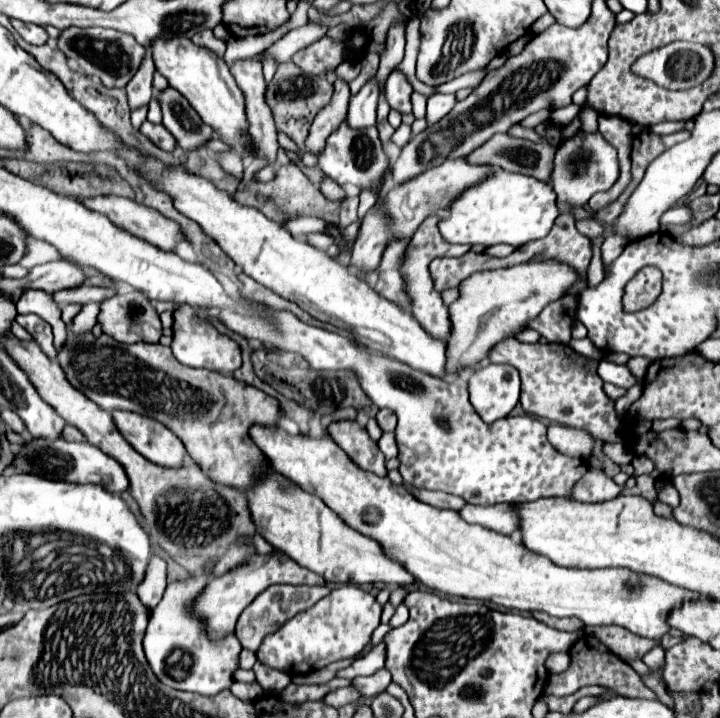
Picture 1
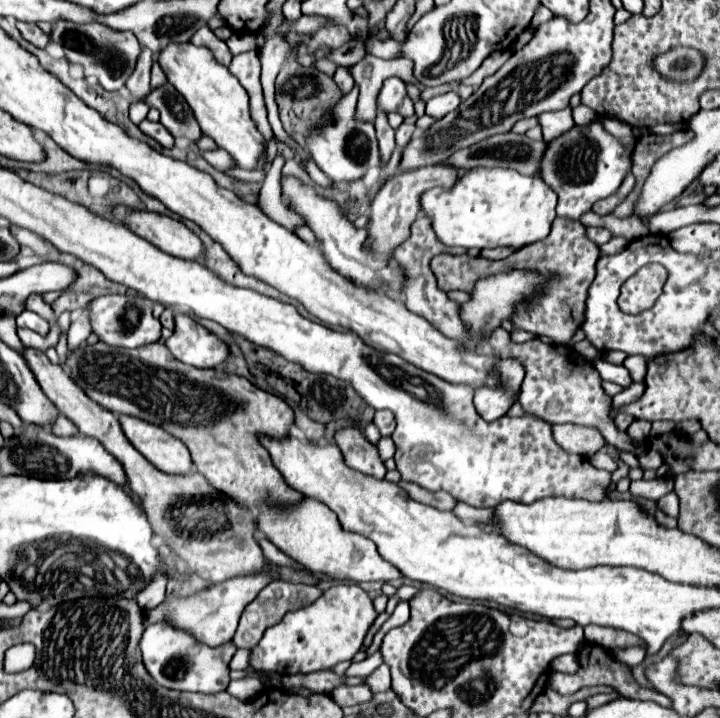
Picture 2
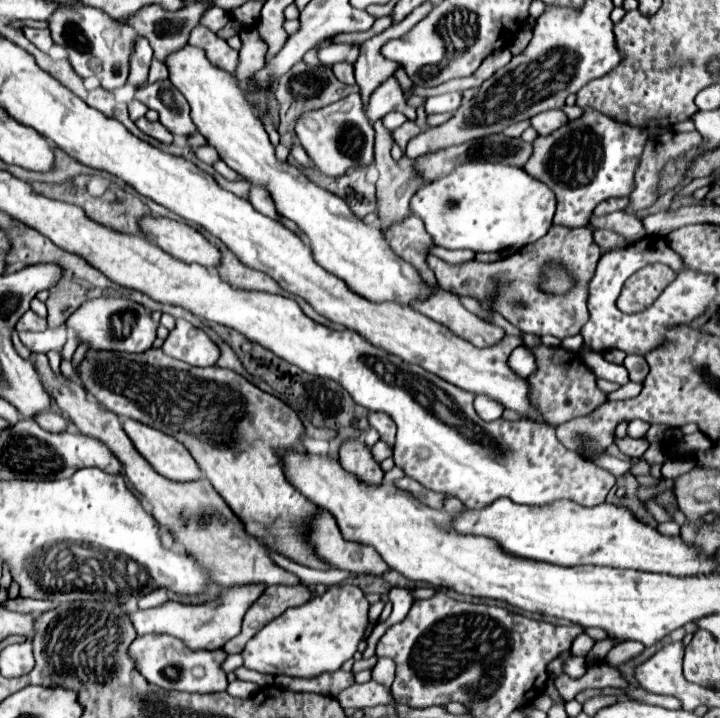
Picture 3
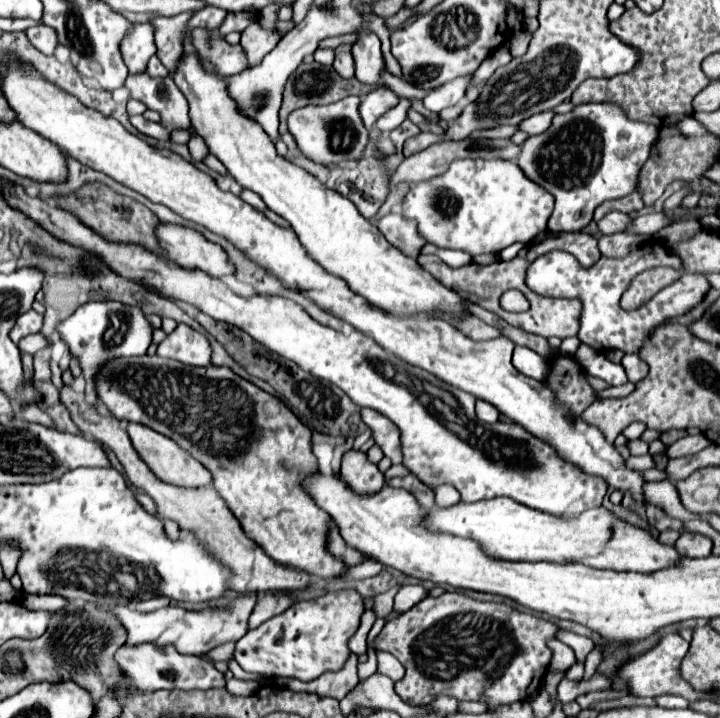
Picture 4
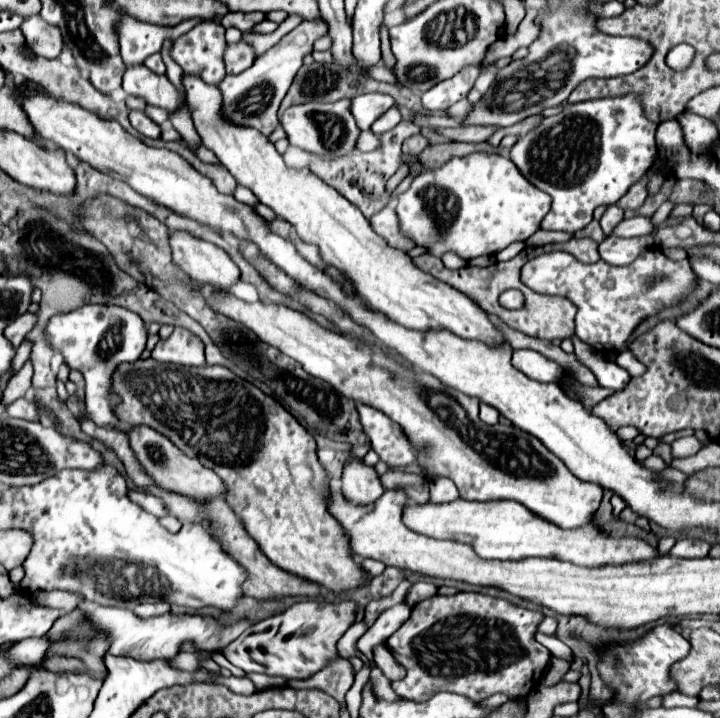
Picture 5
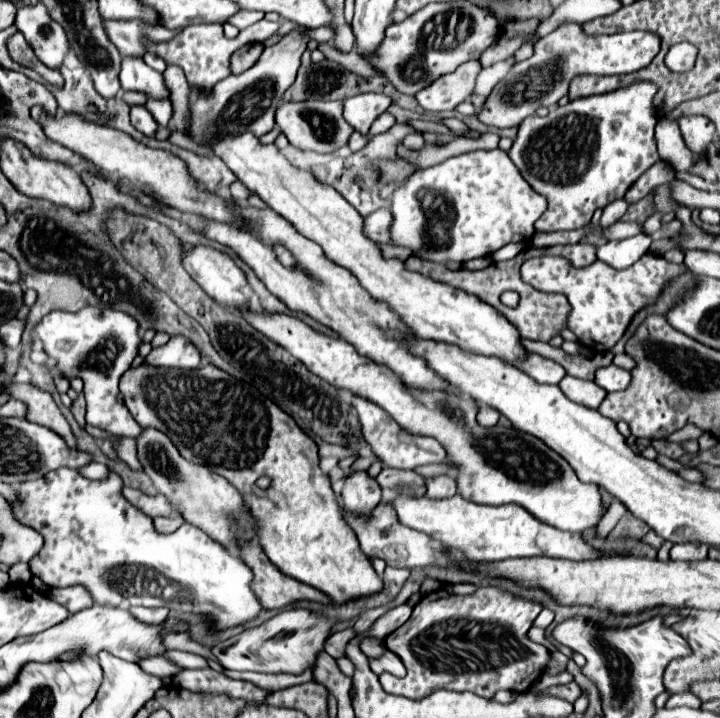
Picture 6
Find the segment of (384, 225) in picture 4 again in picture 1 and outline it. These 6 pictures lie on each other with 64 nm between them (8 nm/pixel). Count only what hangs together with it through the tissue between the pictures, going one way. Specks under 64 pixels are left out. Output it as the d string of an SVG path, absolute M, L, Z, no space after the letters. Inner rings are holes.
M430 216L428 220L424 220L420 224L420 228L416 230L416 234L412 236L412 242L408 246L408 252L406 252L406 258L404 258L404 264L402 264L402 274L404 274L404 280L406 280L406 292L412 300L412 308L410 308L412 316L416 316L416 320L420 322L420 326L428 334L436 336L438 340L446 340L450 336L448 306L444 306L444 302L440 298L440 292L434 290L430 272L428 272L428 264L430 264L432 258L438 258L438 256L462 256L472 246L470 244L448 244L448 242L444 242L444 238L440 236L440 230L438 230L438 222L440 222L440 216ZM508 338L494 346L494 350L490 352L490 362L502 362L518 368L524 384L520 404L528 414L592 432L592 436L602 442L622 442L620 420L614 408L614 400L606 396L604 382L596 372L598 360L580 356L566 344L522 344Z

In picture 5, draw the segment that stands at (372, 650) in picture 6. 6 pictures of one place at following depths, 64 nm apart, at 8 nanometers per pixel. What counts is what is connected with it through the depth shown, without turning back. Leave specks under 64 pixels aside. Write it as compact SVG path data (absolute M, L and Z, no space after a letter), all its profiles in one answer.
M384 644L374 648L374 662L390 680L400 680L404 674L404 668L394 660L394 656L390 654L390 650Z

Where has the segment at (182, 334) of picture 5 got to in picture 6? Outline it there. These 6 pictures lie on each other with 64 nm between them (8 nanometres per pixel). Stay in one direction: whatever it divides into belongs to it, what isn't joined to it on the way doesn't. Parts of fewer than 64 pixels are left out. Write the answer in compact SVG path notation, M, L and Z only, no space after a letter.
M174 336L164 346L152 348L146 362L168 368L198 368L200 352L190 340L184 340L184 336Z

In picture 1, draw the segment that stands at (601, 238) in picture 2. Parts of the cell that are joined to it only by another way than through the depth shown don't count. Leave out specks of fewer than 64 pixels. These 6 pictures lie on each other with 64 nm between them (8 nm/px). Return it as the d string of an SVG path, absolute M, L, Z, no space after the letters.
M576 220L576 230L588 238L594 238L594 236L602 236L606 234L606 230L596 222L596 220Z

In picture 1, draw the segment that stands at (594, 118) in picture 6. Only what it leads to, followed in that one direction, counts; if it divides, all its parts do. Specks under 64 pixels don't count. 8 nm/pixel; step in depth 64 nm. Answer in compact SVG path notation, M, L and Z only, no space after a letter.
M580 132L578 136L574 136L558 146L558 152L554 158L552 188L558 194L562 210L566 210L566 206L586 204L592 194L608 190L616 182L616 178L618 178L618 154L600 136L600 132L596 132L596 134Z

